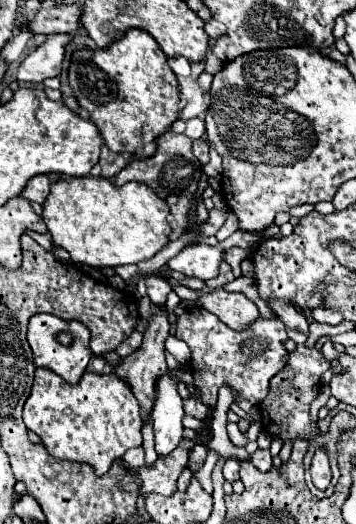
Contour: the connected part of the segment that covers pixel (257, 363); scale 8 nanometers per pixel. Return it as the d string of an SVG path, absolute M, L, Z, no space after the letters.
M190 307L178 317L176 337L188 343L192 351L190 371L194 375L196 389L202 393L202 403L206 403L208 407L216 405L218 389L224 383L232 385L232 389L236 393L242 393L252 405L258 405L268 393L270 379L286 365L288 359L288 351L284 347L288 335L280 317L258 319L250 329L232 331L212 313Z

